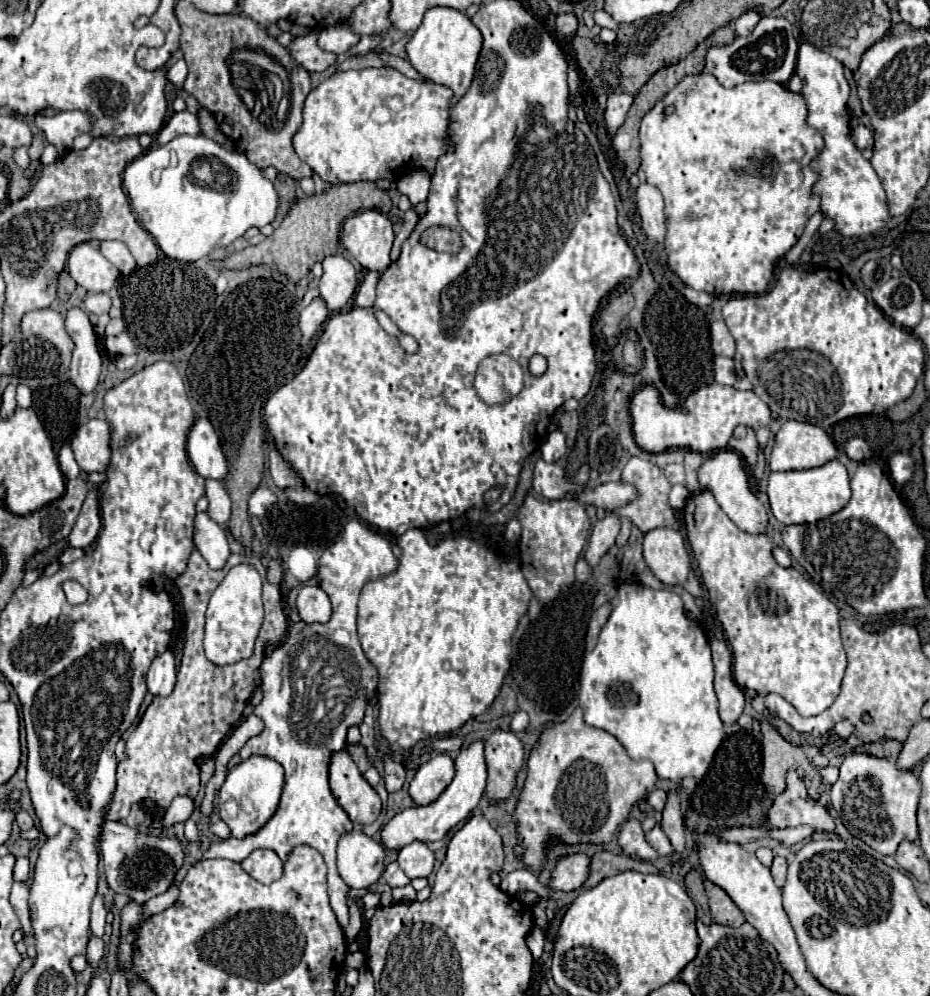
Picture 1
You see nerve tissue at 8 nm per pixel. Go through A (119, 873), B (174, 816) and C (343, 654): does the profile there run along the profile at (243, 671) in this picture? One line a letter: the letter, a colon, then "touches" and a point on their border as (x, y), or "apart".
A: touches (113, 820)
B: touches (176, 796)
C: touches (266, 653)

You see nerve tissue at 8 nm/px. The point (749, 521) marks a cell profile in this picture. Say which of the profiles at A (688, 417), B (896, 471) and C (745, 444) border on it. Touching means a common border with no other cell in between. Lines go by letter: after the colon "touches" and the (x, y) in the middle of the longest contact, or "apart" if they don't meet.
A: touches (716, 450)
B: apart
C: touches (740, 455)

